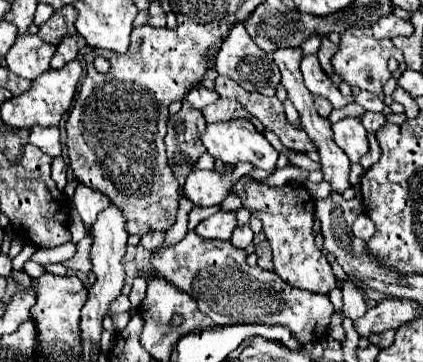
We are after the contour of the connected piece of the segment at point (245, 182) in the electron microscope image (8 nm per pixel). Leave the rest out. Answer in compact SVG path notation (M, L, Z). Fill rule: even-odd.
M244 176L238 180L238 184L234 184L232 192L236 192L242 198L242 204L262 220L262 230L270 240L274 254L274 272L278 272L278 276L294 288L302 288L316 294L330 294L336 286L336 278L332 274L330 262L318 250L316 238L312 234L314 198L306 192L306 188L298 184L286 184L282 188L264 188L264 184Z

